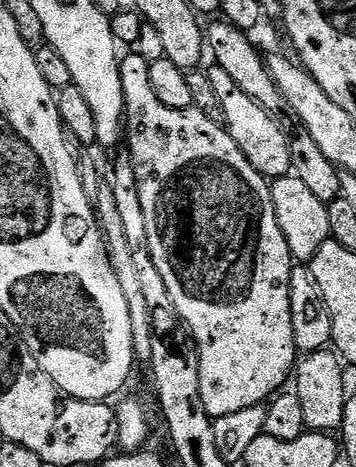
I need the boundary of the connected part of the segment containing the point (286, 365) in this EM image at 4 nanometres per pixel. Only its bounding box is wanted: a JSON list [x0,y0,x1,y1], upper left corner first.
[119,53,297,420]

